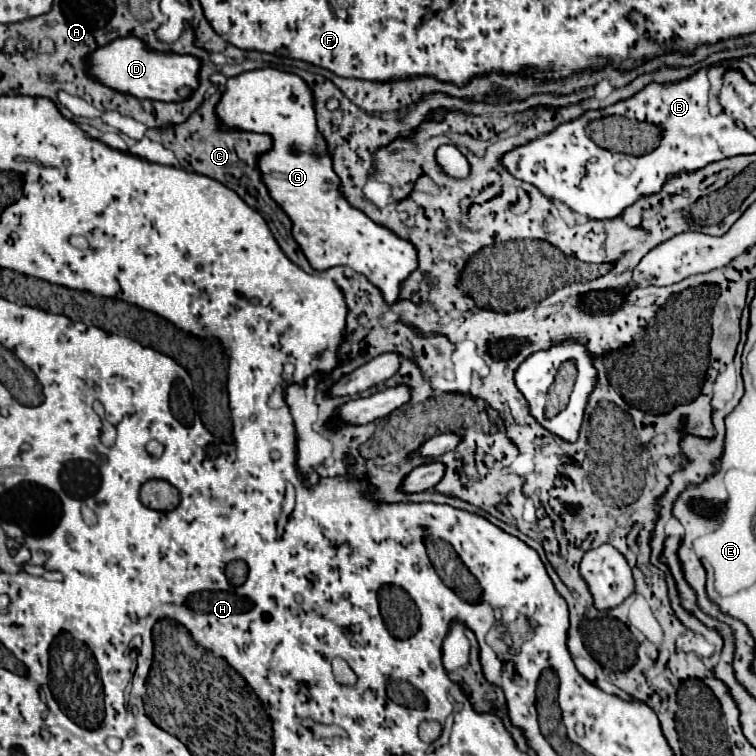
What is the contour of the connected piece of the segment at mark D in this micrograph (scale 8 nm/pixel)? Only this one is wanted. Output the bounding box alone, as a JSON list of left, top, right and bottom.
[89,38,201,102]

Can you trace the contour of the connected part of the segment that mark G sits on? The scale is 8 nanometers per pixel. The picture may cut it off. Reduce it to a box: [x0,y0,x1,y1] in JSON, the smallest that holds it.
[215,68,419,304]

